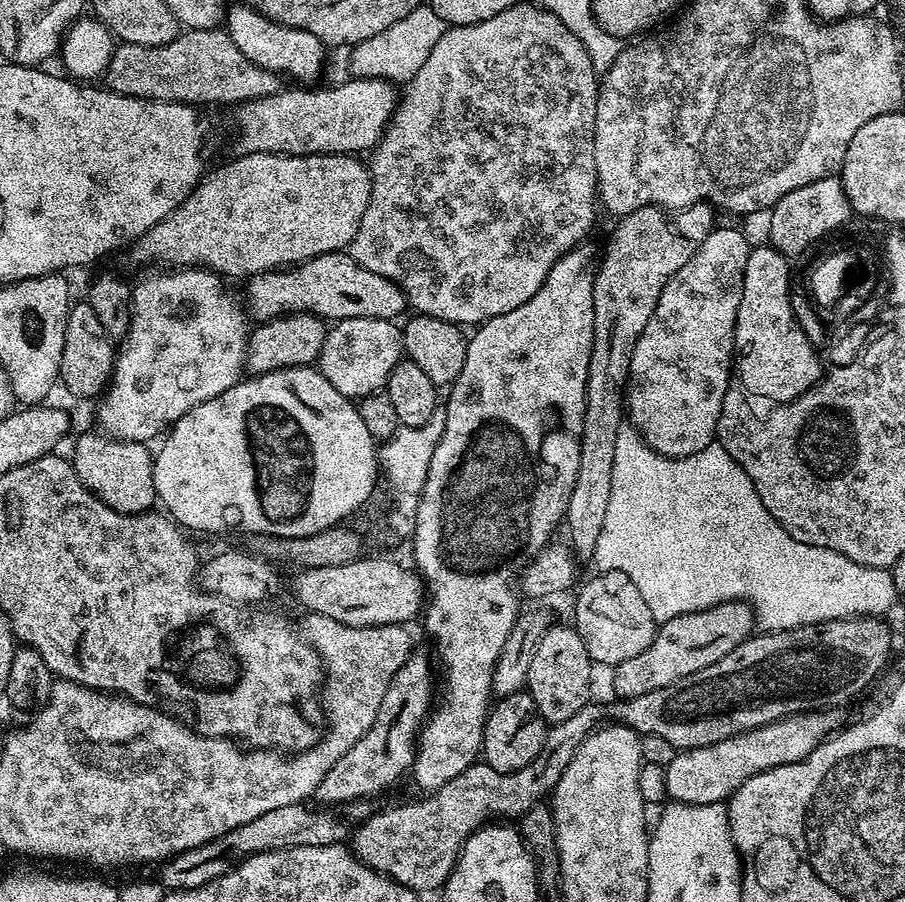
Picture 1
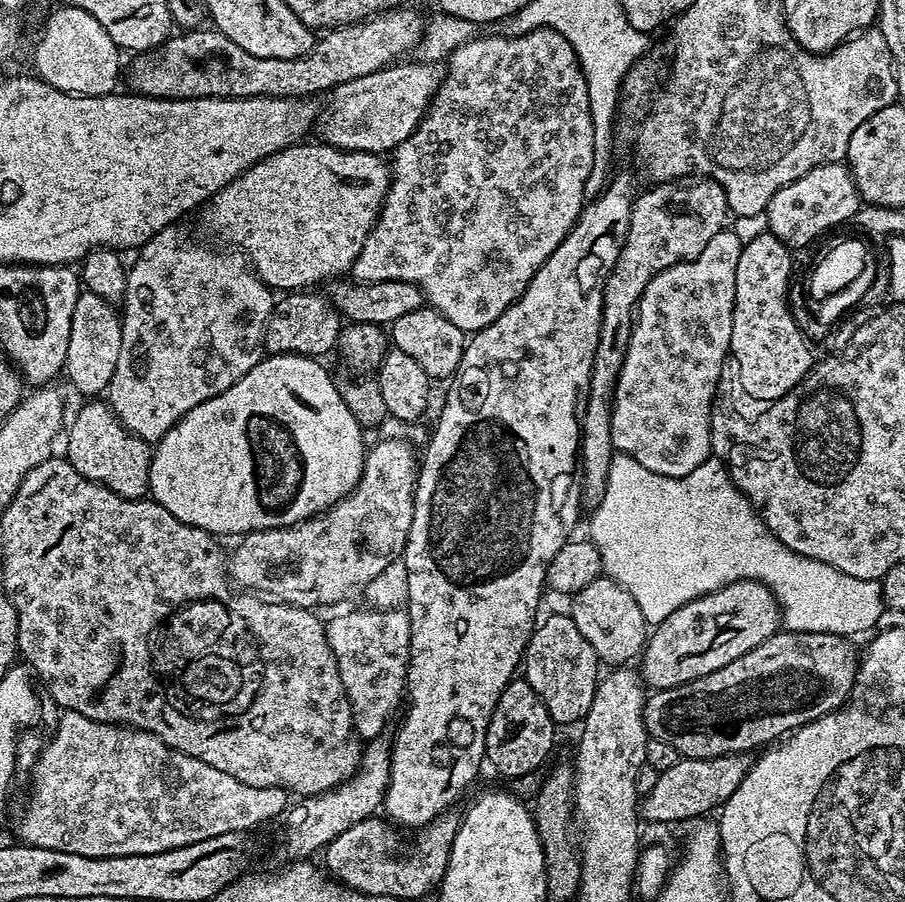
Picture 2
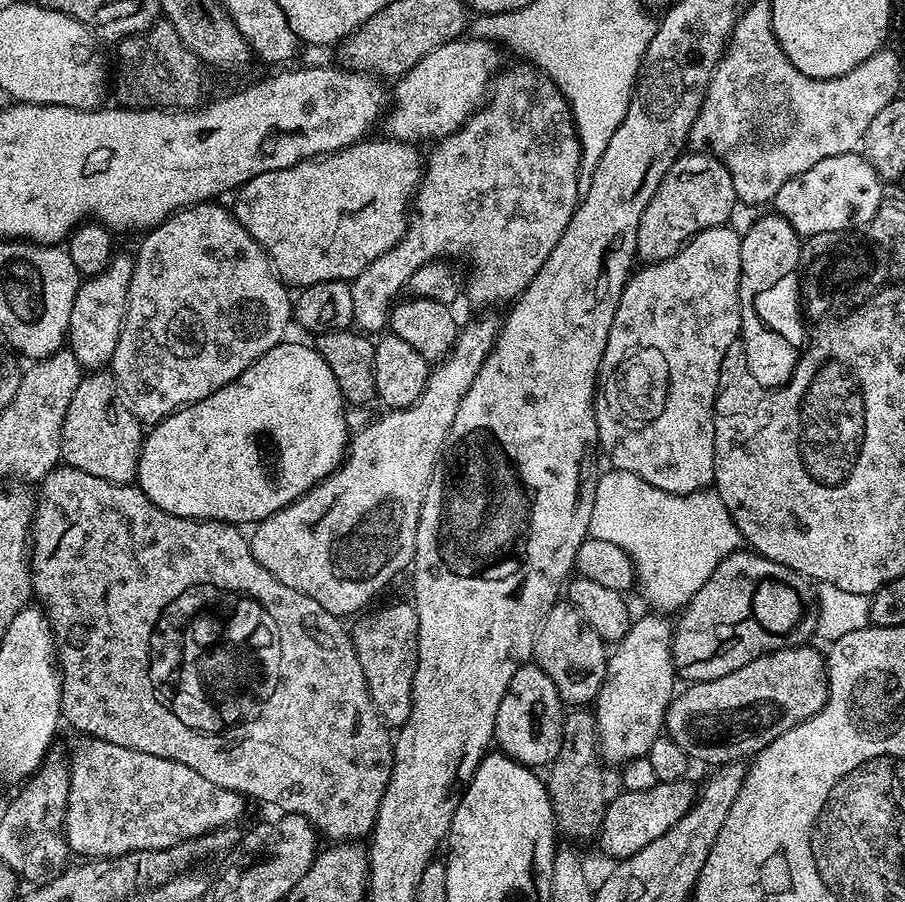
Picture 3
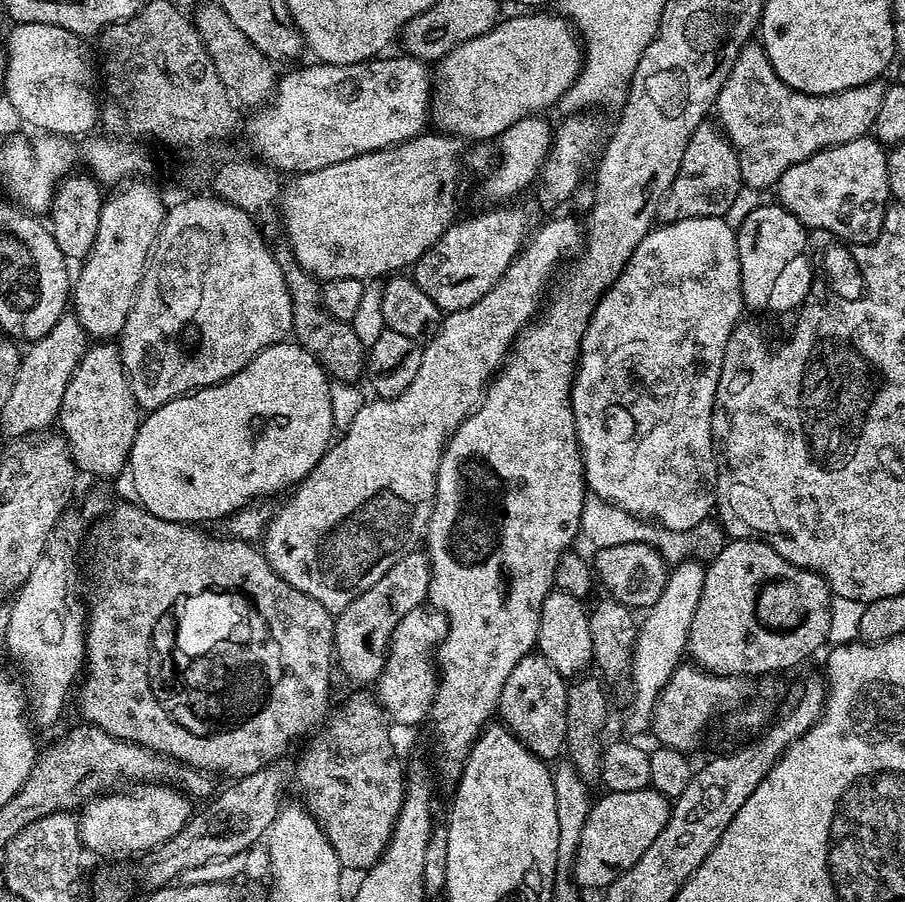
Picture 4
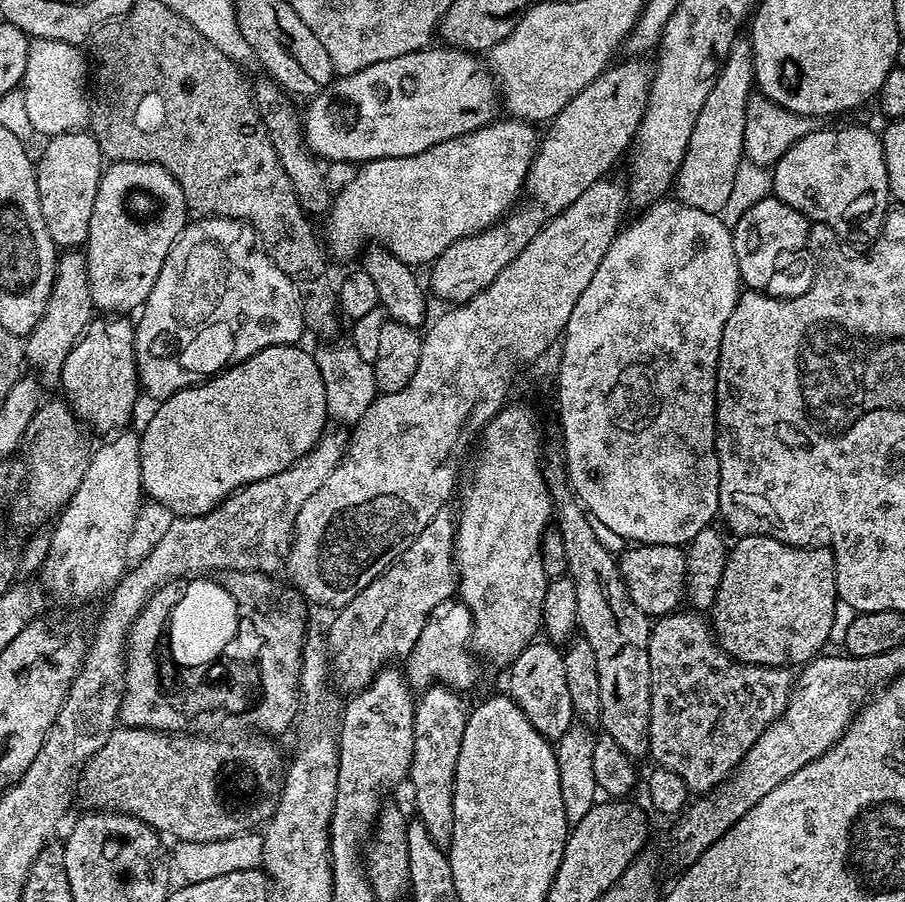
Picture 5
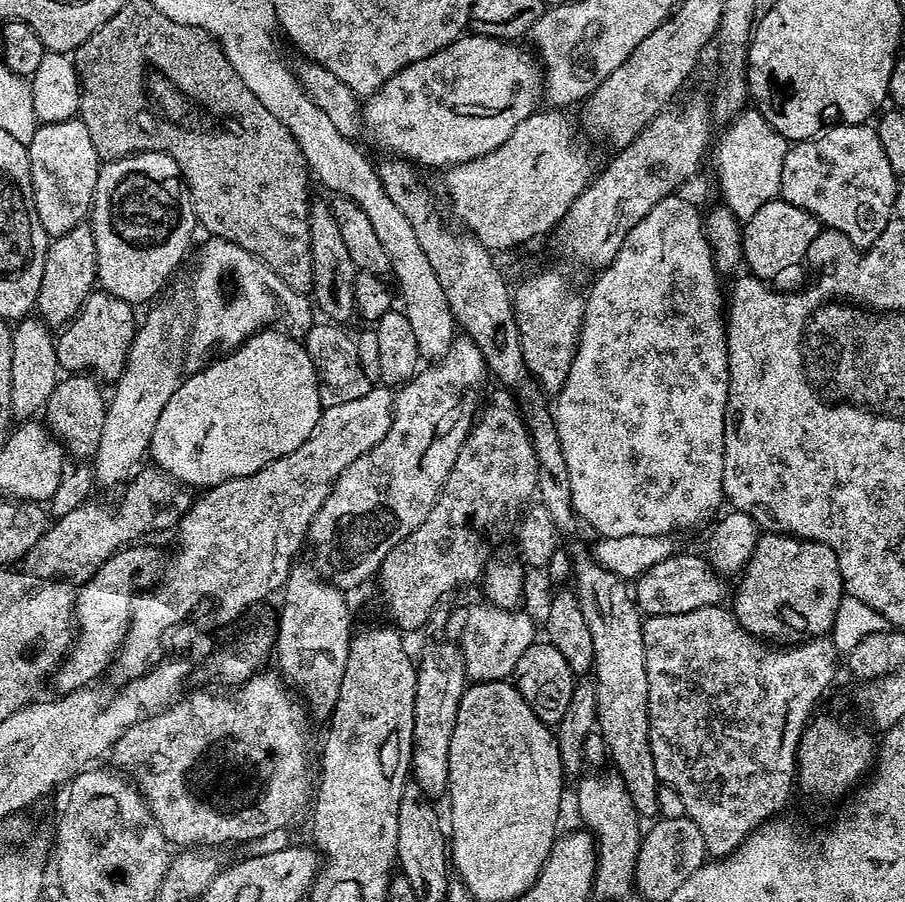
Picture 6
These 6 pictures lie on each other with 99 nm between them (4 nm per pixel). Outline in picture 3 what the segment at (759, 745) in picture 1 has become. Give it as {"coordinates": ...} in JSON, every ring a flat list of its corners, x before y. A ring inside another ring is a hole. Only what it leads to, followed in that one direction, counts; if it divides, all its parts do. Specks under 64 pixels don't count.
{"coordinates":[[685,778,678,781,657,782,650,790,642,793,624,790,620,792,621,796,616,796,613,800,611,797,604,809,598,833,601,850,608,856,616,856,617,861,622,861,628,856,638,854,644,846,649,846,656,838,661,838,666,830,670,830,692,808,698,788,690,781,691,779]]}

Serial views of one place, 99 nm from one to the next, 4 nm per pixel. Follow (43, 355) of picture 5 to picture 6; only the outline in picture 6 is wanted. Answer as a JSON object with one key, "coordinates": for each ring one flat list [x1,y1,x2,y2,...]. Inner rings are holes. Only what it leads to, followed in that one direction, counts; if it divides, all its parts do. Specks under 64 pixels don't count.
{"coordinates":[[91,223,79,224,74,226,74,230,66,230,66,234,51,237,46,250,46,262,42,266,42,286,36,299,35,311,39,319,49,329,63,329,80,313,80,307,86,303,97,284,96,247]]}

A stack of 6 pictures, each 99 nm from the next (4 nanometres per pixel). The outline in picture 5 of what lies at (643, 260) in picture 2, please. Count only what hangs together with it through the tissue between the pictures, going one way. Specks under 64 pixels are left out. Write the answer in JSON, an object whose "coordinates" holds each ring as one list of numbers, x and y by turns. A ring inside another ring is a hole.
{"coordinates":[[737,38,727,47,728,57,725,60,723,57,716,81,712,84,710,94,706,94,702,114,698,114,698,122,694,122,694,134,690,134,680,173,674,181,674,196,680,203,717,214,730,198,734,174,738,174,738,166,744,156,746,106,756,78,751,43,747,39]]}

